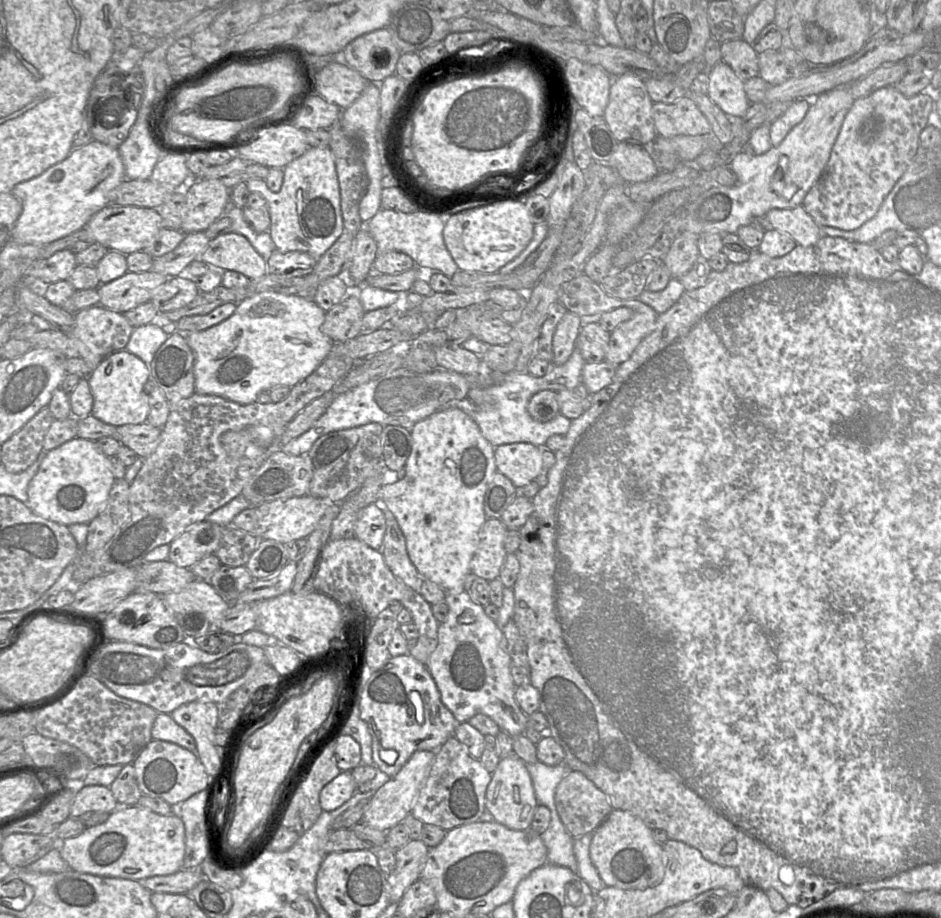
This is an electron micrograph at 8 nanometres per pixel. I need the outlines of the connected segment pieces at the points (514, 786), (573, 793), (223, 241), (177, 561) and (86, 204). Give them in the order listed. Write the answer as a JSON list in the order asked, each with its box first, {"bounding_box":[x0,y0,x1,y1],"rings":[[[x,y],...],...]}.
[{"bounding_box":[485,755,538,830],"rings":[[[515,755],[501,758],[486,789],[485,810],[490,812],[494,820],[512,830],[529,830],[536,811],[538,801],[530,773],[526,764]]]},{"bounding_box":[555,771,613,838],"rings":[[[570,771],[561,780],[555,806],[573,838],[593,833],[613,809],[608,796],[579,771]]]},{"bounding_box":[199,232,267,280],"rings":[[[235,232],[221,234],[210,240],[199,260],[224,270],[242,273],[250,280],[267,273],[267,262],[245,236]]]},{"bounding_box":[168,520,225,568],"rings":[[[208,520],[188,526],[171,543],[168,560],[178,567],[191,568],[219,547],[225,526]]]},{"bounding_box":[10,140,125,246],"rings":[[[97,140],[73,148],[65,159],[39,176],[13,187],[12,193],[20,201],[22,211],[10,240],[44,246],[84,228],[93,214],[111,204],[111,192],[124,179],[125,168],[118,148]]]}]

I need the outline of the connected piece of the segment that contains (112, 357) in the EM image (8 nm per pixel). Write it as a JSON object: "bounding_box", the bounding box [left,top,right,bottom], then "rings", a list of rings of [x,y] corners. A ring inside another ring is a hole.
{"bounding_box":[88,349,149,427],"rings":[[[126,349],[108,355],[88,376],[93,395],[91,415],[116,427],[146,422],[149,404],[145,385],[149,379],[149,365]]]}

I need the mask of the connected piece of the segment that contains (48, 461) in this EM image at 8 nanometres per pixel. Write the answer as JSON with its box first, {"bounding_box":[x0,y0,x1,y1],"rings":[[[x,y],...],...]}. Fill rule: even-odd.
{"bounding_box":[25,437,115,525],"rings":[[[75,437],[46,452],[28,485],[25,504],[36,515],[62,525],[88,524],[104,508],[115,480],[110,459],[96,442]]]}

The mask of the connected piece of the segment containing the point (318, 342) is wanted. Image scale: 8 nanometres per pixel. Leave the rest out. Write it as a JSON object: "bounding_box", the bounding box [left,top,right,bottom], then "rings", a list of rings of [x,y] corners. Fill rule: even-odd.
{"bounding_box":[184,291,334,404],"rings":[[[265,291],[237,303],[235,312],[221,323],[203,331],[184,334],[195,355],[195,392],[221,396],[239,404],[250,404],[263,391],[281,385],[295,386],[328,357],[334,344],[322,331],[325,313],[313,300],[297,294]]]}

